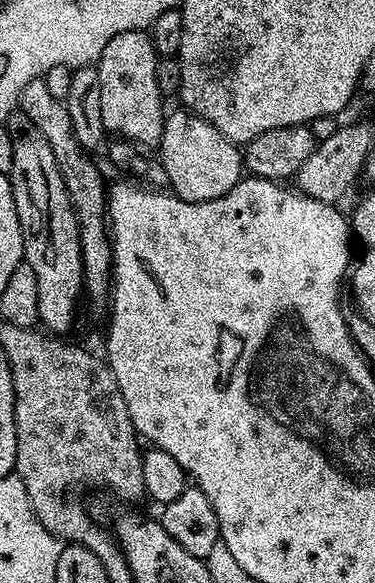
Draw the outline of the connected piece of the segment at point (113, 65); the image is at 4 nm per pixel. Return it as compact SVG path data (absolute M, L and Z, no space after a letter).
M126 31L109 45L97 64L100 124L116 136L131 139L147 149L158 148L163 139L163 102L165 96L157 83L157 65L161 56L147 31Z

